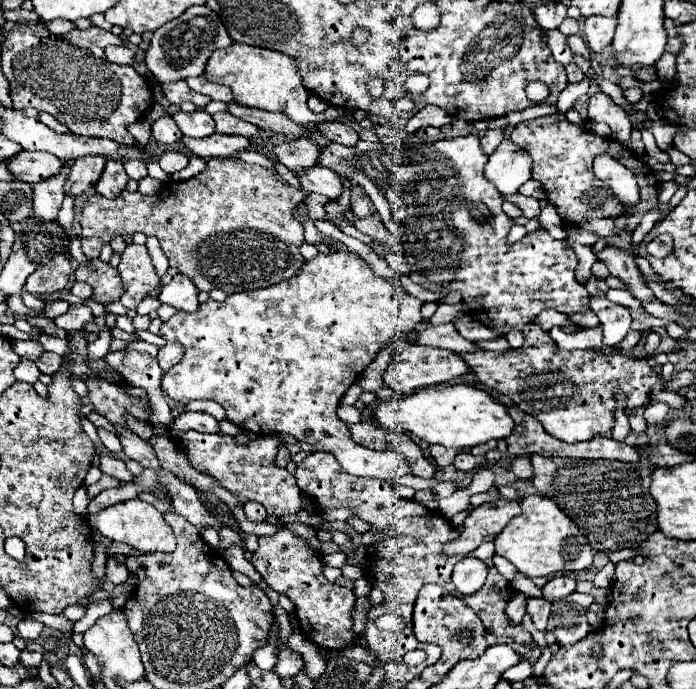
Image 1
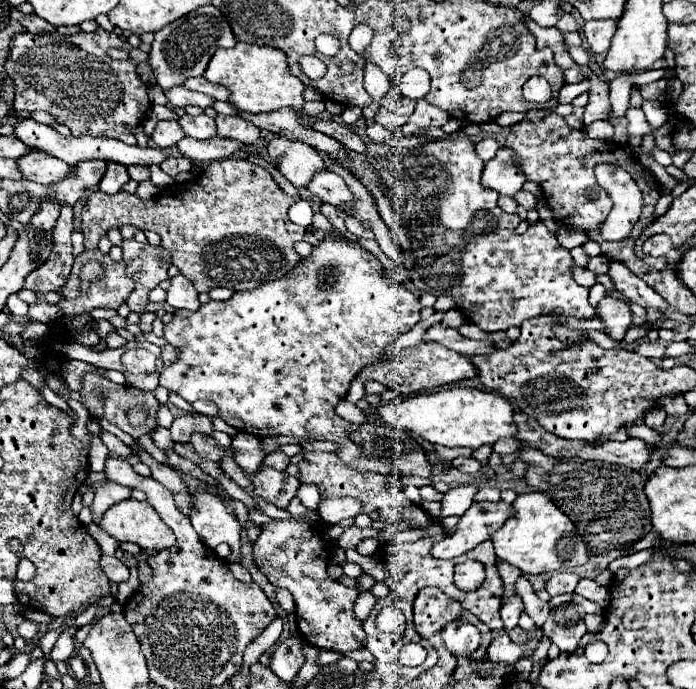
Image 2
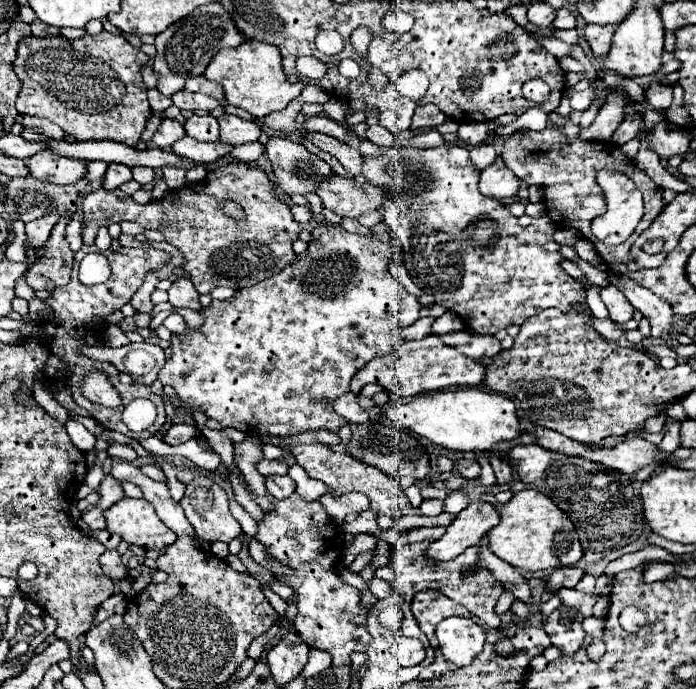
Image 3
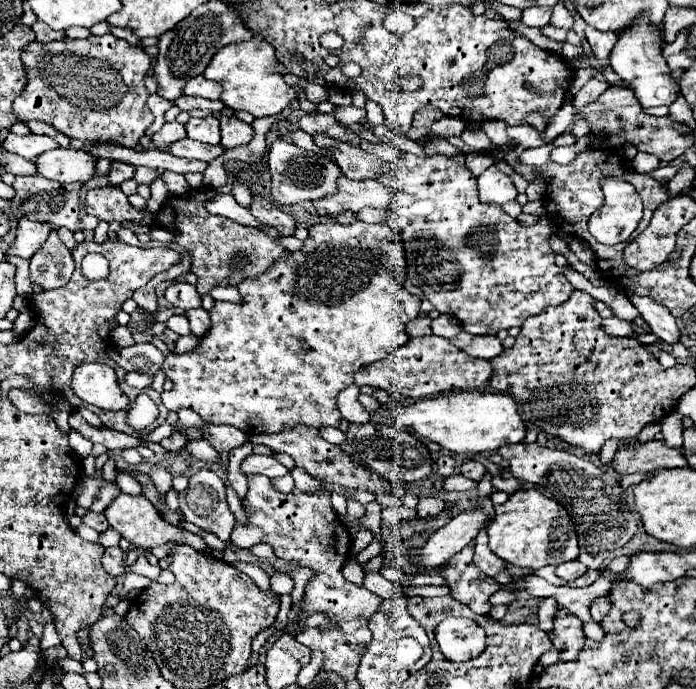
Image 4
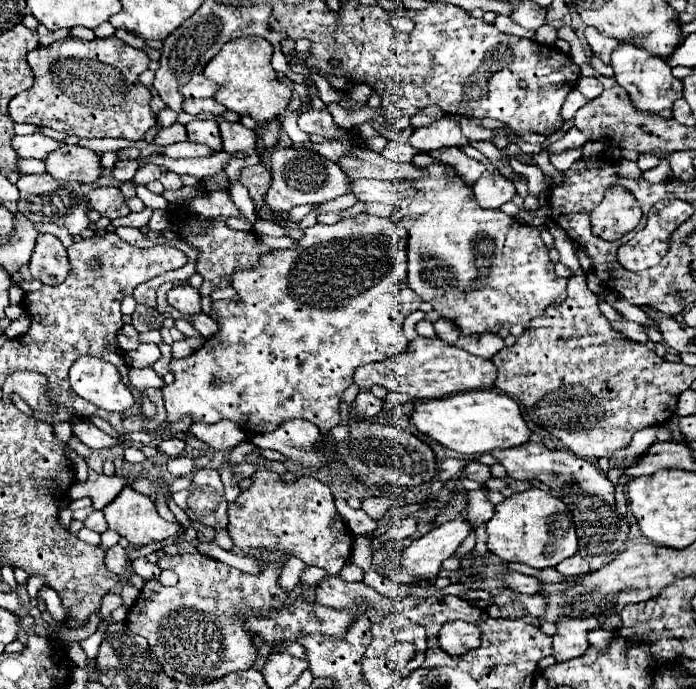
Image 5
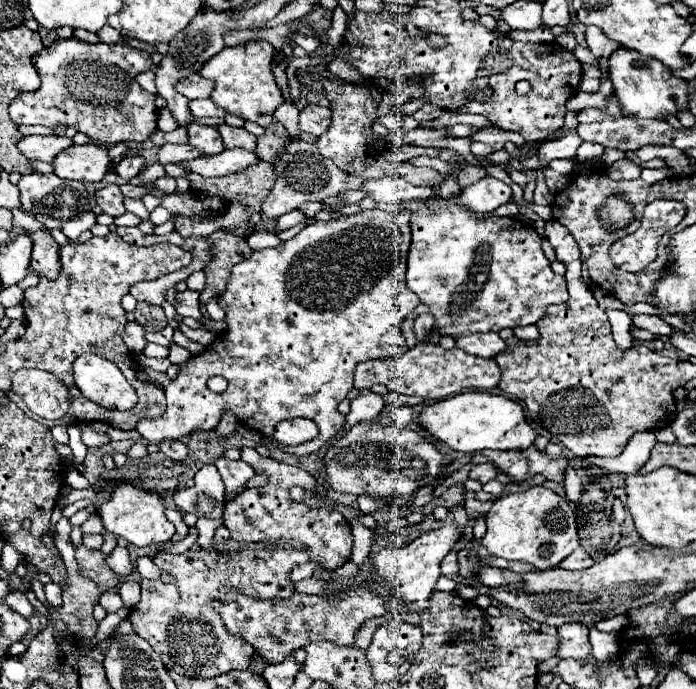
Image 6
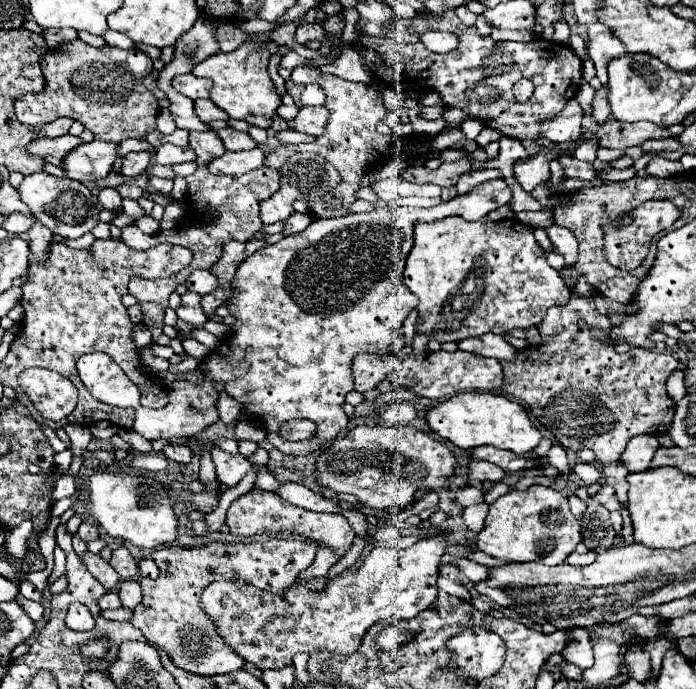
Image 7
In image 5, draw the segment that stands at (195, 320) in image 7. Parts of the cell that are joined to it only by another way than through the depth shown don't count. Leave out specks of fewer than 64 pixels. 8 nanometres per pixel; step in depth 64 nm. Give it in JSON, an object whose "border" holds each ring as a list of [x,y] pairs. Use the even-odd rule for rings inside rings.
{"border":[[[176,286],[168,292],[168,304],[184,316],[200,314],[200,294],[192,286]]]}

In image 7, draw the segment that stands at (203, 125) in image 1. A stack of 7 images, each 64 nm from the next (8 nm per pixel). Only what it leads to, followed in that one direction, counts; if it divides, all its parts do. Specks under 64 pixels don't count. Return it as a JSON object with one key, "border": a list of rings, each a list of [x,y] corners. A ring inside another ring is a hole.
{"border":[[[190,132],[190,148],[198,156],[196,158],[198,170],[192,176],[186,178],[186,182],[188,182],[188,210],[190,210],[186,214],[188,220],[178,224],[176,228],[158,232],[154,236],[144,234],[136,226],[126,226],[126,228],[122,228],[122,240],[130,250],[136,250],[136,252],[150,250],[158,244],[180,244],[184,248],[190,248],[194,258],[182,272],[174,274],[172,278],[148,280],[148,278],[142,278],[142,276],[134,276],[128,286],[130,286],[130,294],[138,302],[156,302],[162,308],[168,308],[168,296],[176,290],[176,286],[186,284],[188,276],[194,270],[212,268],[220,260],[222,248],[224,248],[226,242],[230,242],[230,240],[240,240],[240,242],[252,240],[252,236],[262,228],[260,202],[270,198],[272,192],[276,192],[276,188],[280,188],[280,174],[276,170],[268,168],[268,166],[252,170],[250,174],[238,174],[238,176],[210,174],[208,164],[224,152],[222,142],[216,136],[216,132]]]}

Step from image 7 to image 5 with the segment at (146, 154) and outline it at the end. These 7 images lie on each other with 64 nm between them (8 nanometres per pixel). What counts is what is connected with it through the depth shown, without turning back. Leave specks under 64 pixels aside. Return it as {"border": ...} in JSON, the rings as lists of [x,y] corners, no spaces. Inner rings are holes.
{"border":[[[118,160],[112,170],[112,176],[120,182],[130,182],[138,168],[140,168],[140,162],[136,162],[136,160]]]}

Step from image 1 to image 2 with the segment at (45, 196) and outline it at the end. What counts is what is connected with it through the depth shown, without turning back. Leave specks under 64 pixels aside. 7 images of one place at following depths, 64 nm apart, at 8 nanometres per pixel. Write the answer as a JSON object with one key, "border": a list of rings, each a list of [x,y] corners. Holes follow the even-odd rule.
{"border":[[[44,204],[44,208],[40,208],[36,216],[32,216],[30,226],[40,232],[52,232],[58,220],[58,214],[60,214],[60,208],[56,208],[56,204]]]}

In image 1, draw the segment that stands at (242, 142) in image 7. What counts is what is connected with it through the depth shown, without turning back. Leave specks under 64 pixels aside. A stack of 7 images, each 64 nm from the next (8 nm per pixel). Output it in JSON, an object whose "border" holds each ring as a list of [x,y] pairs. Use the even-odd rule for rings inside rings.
{"border":[[[220,112],[214,114],[214,122],[216,122],[216,132],[218,134],[230,134],[230,136],[244,136],[248,140],[254,140],[258,136],[258,128],[250,122],[244,122],[236,116],[232,116],[230,112]]]}

